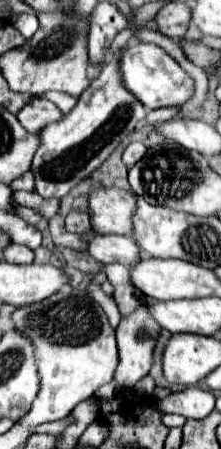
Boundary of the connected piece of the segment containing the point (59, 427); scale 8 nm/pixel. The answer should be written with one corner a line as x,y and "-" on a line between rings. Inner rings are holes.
61,419
61,421
53,421
53,423
45,423
45,425
37,425
37,433
61,433
65,429
65,425
69,425
71,419

